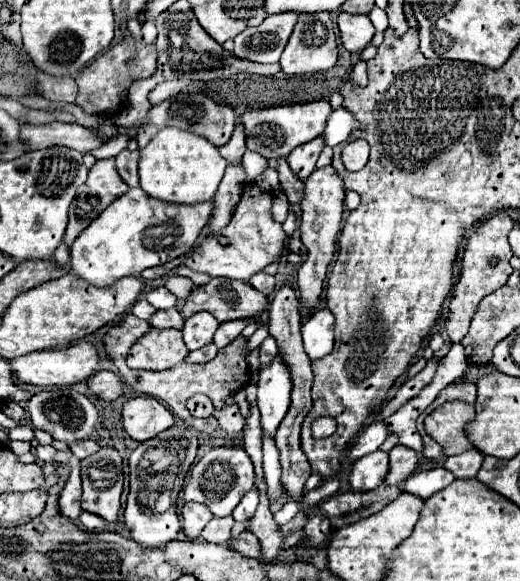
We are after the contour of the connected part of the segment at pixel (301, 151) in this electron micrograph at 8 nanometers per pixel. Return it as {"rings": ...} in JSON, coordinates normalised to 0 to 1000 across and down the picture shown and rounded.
{"rings":[[[613,232],[610,239],[602,239],[594,246],[583,246],[579,253],[571,253],[556,263],[556,270],[552,270],[556,287],[571,298],[575,308],[590,308],[602,298],[610,270],[613,270],[621,253],[625,253],[625,239]]]}

